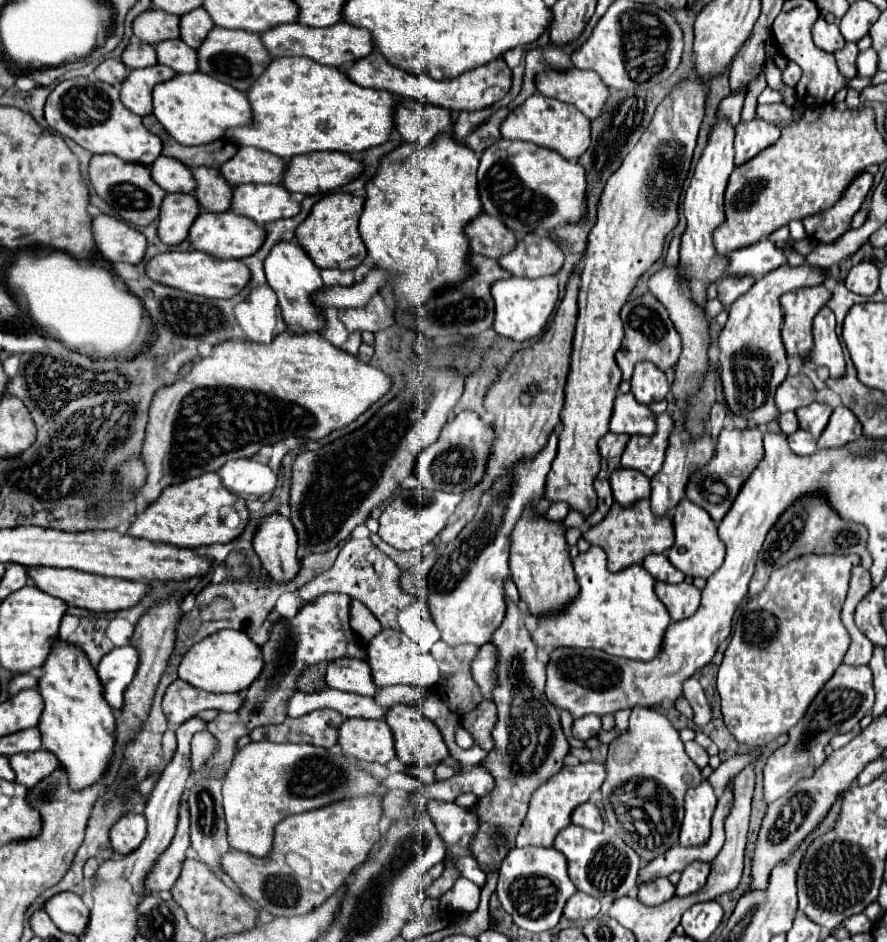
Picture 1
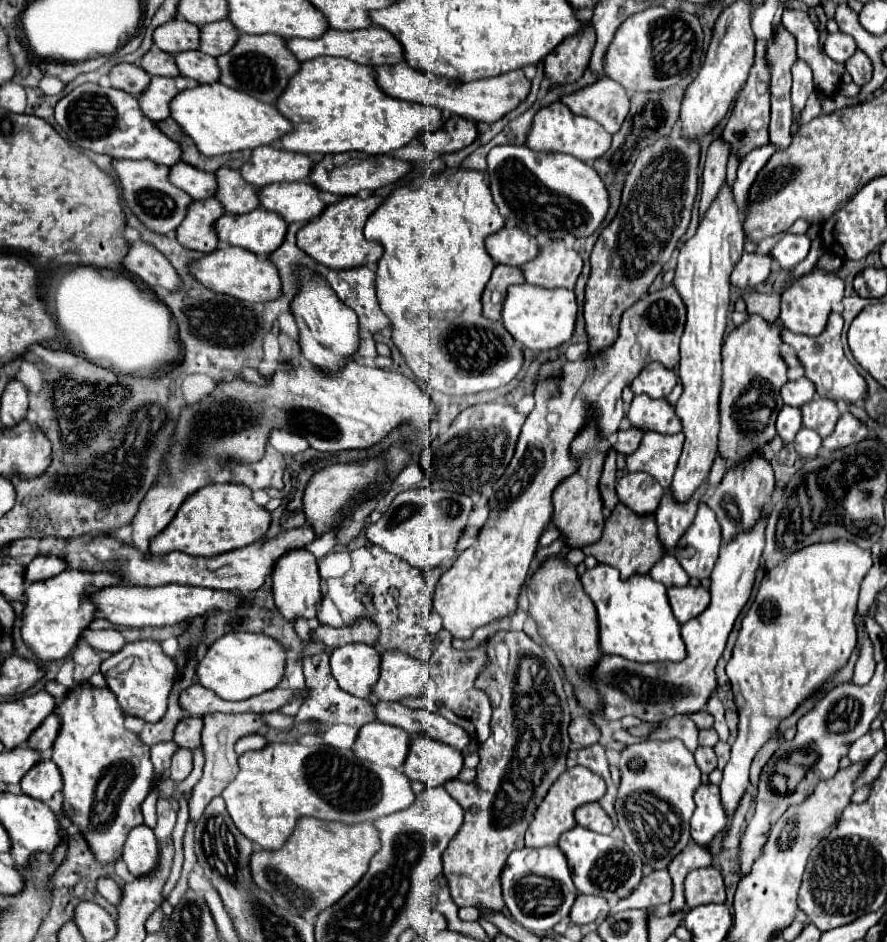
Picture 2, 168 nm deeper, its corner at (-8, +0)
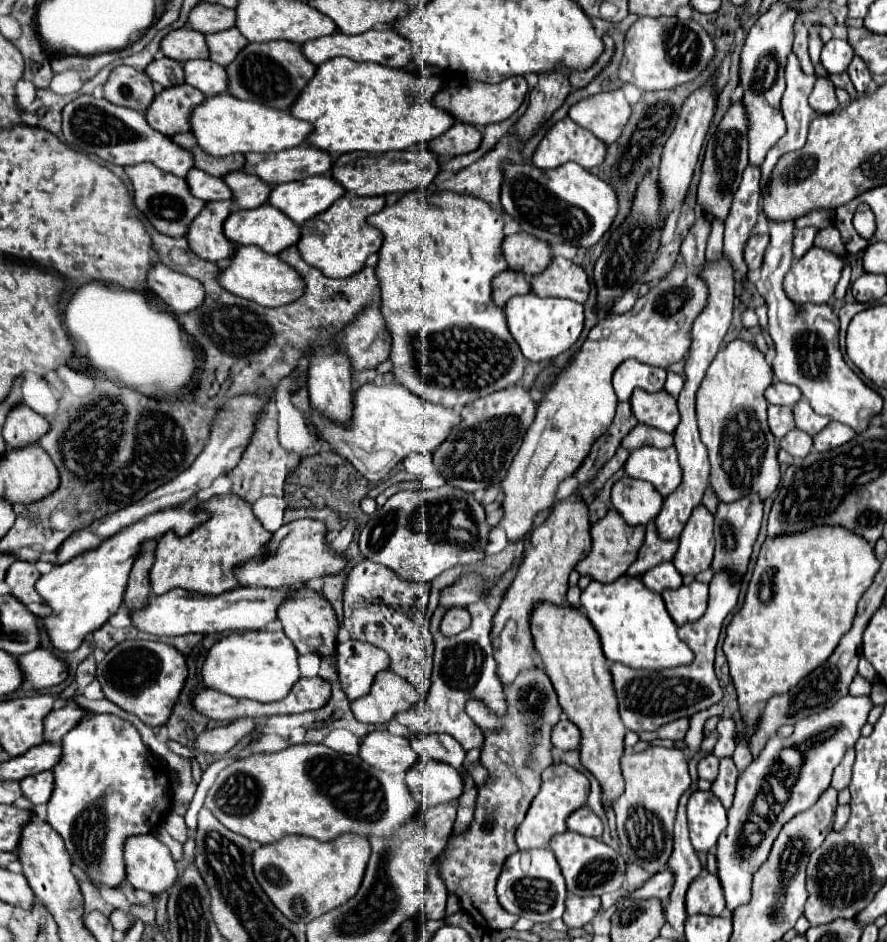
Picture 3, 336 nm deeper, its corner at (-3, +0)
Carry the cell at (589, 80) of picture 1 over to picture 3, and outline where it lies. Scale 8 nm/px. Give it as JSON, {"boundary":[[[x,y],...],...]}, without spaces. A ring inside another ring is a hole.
{"boundary":[[[621,88],[583,98],[569,110],[569,118],[575,124],[591,130],[605,144],[611,144],[621,136],[629,116],[631,106]]]}

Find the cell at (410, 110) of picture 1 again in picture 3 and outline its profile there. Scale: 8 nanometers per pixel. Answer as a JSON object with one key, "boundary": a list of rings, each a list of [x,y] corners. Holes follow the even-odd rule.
{"boundary":[[[455,122],[449,132],[445,132],[443,136],[435,138],[429,148],[431,152],[435,152],[437,156],[459,156],[459,154],[467,154],[473,152],[479,144],[481,144],[481,132],[477,128],[473,128],[471,124],[463,124],[463,122]]]}

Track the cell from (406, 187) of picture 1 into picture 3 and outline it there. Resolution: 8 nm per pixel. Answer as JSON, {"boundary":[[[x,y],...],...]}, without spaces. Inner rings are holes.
{"boundary":[[[441,190],[419,196],[419,192],[407,192],[393,206],[385,206],[381,212],[369,216],[367,224],[375,224],[383,234],[375,276],[379,282],[379,310],[393,338],[389,358],[397,382],[427,402],[447,408],[469,404],[519,382],[525,356],[509,334],[503,310],[493,308],[491,302],[491,278],[507,270],[501,254],[501,242],[505,238],[503,212],[493,210],[485,200],[471,194]]]}

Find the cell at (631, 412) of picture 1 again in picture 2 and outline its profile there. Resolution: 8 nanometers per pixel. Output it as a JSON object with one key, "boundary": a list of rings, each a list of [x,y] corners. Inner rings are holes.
{"boundary":[[[634,396],[628,420],[632,426],[648,432],[660,432],[660,434],[676,434],[682,432],[680,418],[674,412],[674,406],[670,406],[666,400],[652,400],[650,396]]]}

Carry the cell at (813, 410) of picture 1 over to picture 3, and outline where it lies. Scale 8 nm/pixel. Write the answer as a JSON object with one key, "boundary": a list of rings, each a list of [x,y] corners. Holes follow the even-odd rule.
{"boundary":[[[801,398],[801,400],[795,404],[793,412],[795,412],[795,424],[797,424],[797,428],[799,428],[799,430],[805,430],[805,432],[811,434],[811,436],[819,434],[819,432],[831,422],[829,416],[817,414],[805,398]]]}

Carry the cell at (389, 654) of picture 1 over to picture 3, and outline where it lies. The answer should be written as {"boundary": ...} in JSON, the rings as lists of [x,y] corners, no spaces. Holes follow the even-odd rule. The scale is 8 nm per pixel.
{"boundary":[[[383,670],[375,676],[367,696],[351,702],[351,710],[357,720],[383,724],[397,712],[413,708],[421,702],[419,690],[391,670]]]}

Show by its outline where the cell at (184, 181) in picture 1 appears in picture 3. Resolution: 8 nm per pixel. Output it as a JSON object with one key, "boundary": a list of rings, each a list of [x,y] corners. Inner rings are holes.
{"boundary":[[[191,168],[185,176],[187,186],[191,190],[191,194],[195,198],[201,198],[205,202],[211,200],[229,200],[231,198],[231,190],[227,188],[227,184],[221,178],[209,176],[207,172],[199,170],[199,168]]]}

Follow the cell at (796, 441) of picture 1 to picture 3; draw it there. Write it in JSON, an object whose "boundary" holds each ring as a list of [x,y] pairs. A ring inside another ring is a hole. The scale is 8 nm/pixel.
{"boundary":[[[795,428],[795,430],[791,430],[791,432],[781,440],[781,448],[785,448],[793,458],[799,458],[799,460],[801,460],[803,456],[807,456],[807,454],[811,452],[811,448],[813,448],[813,438],[811,438],[807,432]]]}

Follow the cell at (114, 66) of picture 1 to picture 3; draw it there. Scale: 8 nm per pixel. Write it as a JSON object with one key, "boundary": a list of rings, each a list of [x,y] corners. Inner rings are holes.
{"boundary":[[[117,66],[105,82],[105,98],[113,104],[145,112],[155,98],[155,88],[145,72],[131,66]]]}

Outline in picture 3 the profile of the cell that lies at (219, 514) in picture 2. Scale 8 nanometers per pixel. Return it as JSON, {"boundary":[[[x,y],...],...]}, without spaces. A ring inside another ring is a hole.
{"boundary":[[[229,492],[199,502],[197,508],[207,512],[209,520],[185,536],[177,536],[169,530],[157,540],[155,564],[151,568],[151,590],[155,594],[163,594],[177,586],[203,594],[219,594],[231,590],[237,586],[233,580],[233,568],[239,562],[265,554],[265,544],[271,538],[271,532],[263,528],[247,500],[241,500]]]}

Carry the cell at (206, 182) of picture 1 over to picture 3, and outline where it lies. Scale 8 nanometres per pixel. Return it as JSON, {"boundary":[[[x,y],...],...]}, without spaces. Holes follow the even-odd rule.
{"boundary":[[[243,170],[231,172],[223,176],[223,182],[233,192],[233,202],[239,210],[257,208],[267,202],[267,192],[271,192],[271,186],[259,180],[257,176],[249,176]]]}

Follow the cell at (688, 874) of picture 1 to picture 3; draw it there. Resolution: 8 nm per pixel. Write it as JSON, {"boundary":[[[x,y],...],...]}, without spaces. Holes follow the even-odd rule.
{"boundary":[[[713,874],[697,876],[687,890],[685,906],[687,914],[711,914],[711,916],[723,914],[725,898],[719,878]]]}

